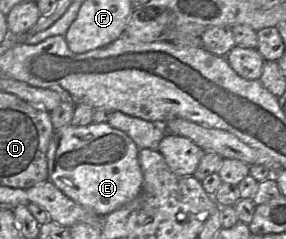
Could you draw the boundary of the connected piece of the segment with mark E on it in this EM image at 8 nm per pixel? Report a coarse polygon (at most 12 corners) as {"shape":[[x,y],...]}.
{"shape":[[105,123],[55,129],[49,180],[104,217],[131,202],[139,148]]}

